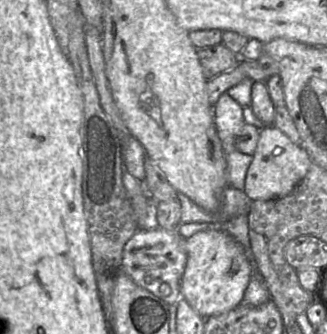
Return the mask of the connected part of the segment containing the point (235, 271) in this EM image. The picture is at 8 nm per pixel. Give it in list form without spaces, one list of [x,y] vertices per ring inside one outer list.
[[[218,226],[199,231],[185,239],[187,263],[180,283],[180,294],[202,317],[228,312],[241,304],[254,273],[244,247]]]

